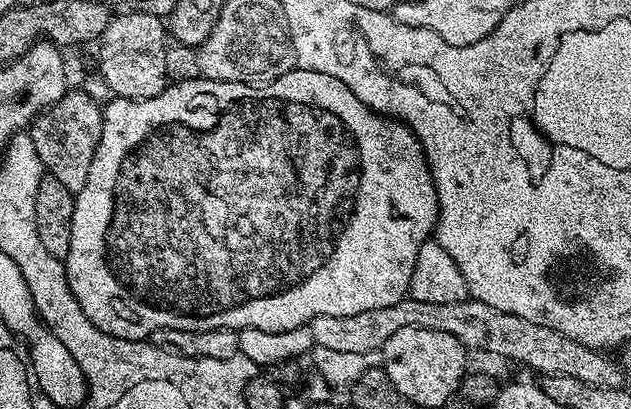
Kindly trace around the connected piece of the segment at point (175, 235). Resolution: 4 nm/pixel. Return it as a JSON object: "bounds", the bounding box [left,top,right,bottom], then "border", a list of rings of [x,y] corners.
{"bounds":[63,68,437,340],"border":[[[294,68],[294,69],[292,69],[292,70],[289,70],[289,71],[287,71],[287,72],[286,72],[286,73],[285,73],[285,74],[284,74],[284,75],[283,75],[283,76],[279,76],[279,77],[278,77],[278,78],[277,78],[277,79],[276,79],[276,80],[275,80],[275,81],[273,81],[273,82],[270,82],[270,83],[269,83],[269,85],[267,85],[267,86],[248,86],[248,85],[247,85],[247,84],[243,84],[243,83],[242,83],[242,82],[216,82],[216,81],[215,81],[215,80],[211,80],[211,79],[210,79],[210,78],[202,78],[202,77],[199,77],[199,78],[196,78],[196,79],[195,79],[195,80],[187,80],[187,81],[186,81],[186,82],[174,82],[174,83],[172,83],[172,84],[169,84],[169,85],[166,85],[166,88],[165,88],[165,90],[164,90],[164,91],[163,91],[163,93],[161,93],[161,94],[160,94],[160,95],[159,95],[159,96],[151,96],[151,97],[150,97],[150,98],[144,98],[144,99],[143,99],[143,100],[131,100],[131,99],[130,99],[130,98],[118,98],[118,97],[116,97],[116,96],[113,96],[113,97],[110,97],[110,98],[109,98],[109,99],[108,99],[108,101],[106,101],[106,102],[105,102],[105,103],[104,103],[104,106],[103,106],[103,113],[102,113],[102,115],[101,115],[101,135],[100,135],[100,136],[99,136],[99,144],[98,144],[98,145],[97,145],[97,147],[96,147],[96,148],[95,148],[95,156],[94,156],[94,157],[93,157],[93,159],[92,159],[92,160],[91,160],[91,168],[90,168],[90,169],[89,169],[89,171],[88,171],[88,172],[87,172],[87,184],[83,184],[83,188],[82,188],[82,189],[81,189],[81,190],[80,190],[80,192],[78,192],[78,193],[77,193],[77,194],[76,194],[76,196],[75,196],[75,197],[74,197],[74,199],[73,199],[73,215],[72,215],[72,216],[71,216],[71,248],[67,248],[67,256],[66,256],[66,257],[65,257],[65,258],[64,258],[64,260],[63,260],[63,261],[64,261],[64,263],[65,263],[65,275],[66,275],[66,276],[67,276],[67,284],[68,284],[68,285],[69,285],[69,287],[70,287],[70,288],[71,288],[71,292],[72,292],[72,293],[73,293],[73,295],[74,295],[74,296],[75,296],[75,300],[76,300],[76,301],[77,301],[77,303],[78,303],[78,304],[79,304],[79,308],[80,308],[80,309],[81,309],[81,311],[82,311],[82,312],[83,312],[83,316],[87,316],[87,320],[91,320],[91,324],[95,324],[95,328],[99,328],[99,329],[100,329],[100,330],[102,330],[102,331],[103,331],[103,332],[107,332],[107,333],[108,333],[108,334],[110,334],[110,335],[111,335],[111,336],[115,336],[115,337],[116,337],[116,338],[131,338],[131,339],[134,339],[134,340],[145,340],[145,339],[148,339],[148,338],[149,338],[149,337],[150,337],[150,336],[153,336],[153,335],[156,335],[156,334],[157,334],[157,333],[158,333],[158,332],[160,332],[160,331],[162,331],[162,330],[184,330],[184,331],[185,331],[185,332],[207,332],[207,331],[208,331],[208,330],[214,330],[214,329],[215,329],[215,328],[223,328],[223,327],[224,327],[224,326],[226,326],[226,327],[227,327],[227,329],[229,329],[229,330],[236,330],[236,331],[238,331],[238,330],[242,330],[242,329],[243,329],[243,328],[259,328],[259,329],[260,329],[260,330],[262,330],[262,331],[263,331],[263,332],[287,332],[287,331],[288,331],[288,330],[290,330],[290,329],[291,329],[291,328],[299,328],[299,327],[300,327],[300,326],[303,326],[303,325],[306,325],[306,324],[308,324],[308,322],[310,322],[310,321],[311,321],[311,319],[313,319],[313,318],[314,318],[314,317],[315,317],[315,316],[355,316],[355,312],[367,312],[367,311],[369,311],[369,309],[370,309],[370,308],[387,308],[387,307],[389,307],[389,306],[390,306],[390,305],[391,305],[391,304],[399,304],[399,300],[403,300],[403,299],[404,299],[404,298],[405,298],[405,297],[406,297],[406,296],[407,296],[407,295],[408,295],[408,292],[409,292],[409,285],[410,285],[410,284],[411,284],[411,272],[415,272],[415,256],[419,256],[419,248],[420,248],[420,247],[421,247],[421,246],[422,246],[422,244],[423,244],[423,243],[425,243],[425,242],[428,242],[428,241],[430,241],[430,238],[431,238],[431,235],[432,235],[432,234],[433,234],[433,233],[434,233],[434,230],[435,230],[435,227],[436,227],[436,224],[437,224],[437,193],[436,193],[436,192],[435,192],[435,184],[434,184],[434,183],[433,183],[433,177],[432,177],[432,176],[431,176],[431,172],[430,172],[430,171],[429,171],[429,165],[428,165],[428,164],[427,164],[427,160],[426,160],[426,159],[425,159],[425,153],[424,153],[424,152],[423,152],[423,148],[422,148],[422,147],[421,147],[421,141],[420,141],[420,140],[418,140],[418,139],[417,139],[417,137],[415,137],[415,135],[414,135],[414,134],[413,134],[413,132],[412,132],[412,130],[410,130],[410,129],[409,129],[409,127],[408,127],[408,126],[406,126],[406,125],[405,125],[405,123],[404,123],[404,122],[398,122],[398,121],[396,121],[396,120],[394,120],[394,119],[392,119],[392,118],[390,118],[390,117],[388,117],[388,116],[386,116],[386,115],[384,115],[384,114],[377,114],[377,113],[376,113],[376,112],[375,112],[375,111],[373,111],[373,110],[372,110],[372,109],[371,109],[371,108],[367,108],[367,104],[363,104],[363,103],[362,103],[362,102],[361,102],[361,101],[360,101],[360,100],[359,100],[359,96],[355,96],[355,92],[351,92],[351,88],[347,88],[347,84],[343,84],[343,80],[335,80],[335,76],[327,76],[327,75],[325,75],[325,74],[324,74],[324,73],[323,73],[323,72],[311,72],[311,71],[310,71],[310,70],[303,70],[303,69],[300,69],[300,68]]]}

